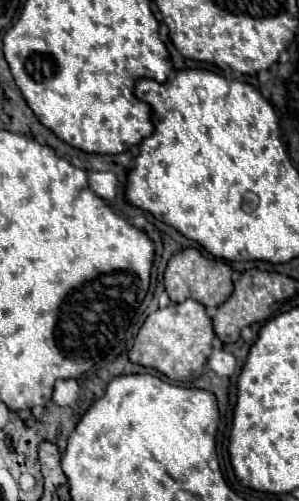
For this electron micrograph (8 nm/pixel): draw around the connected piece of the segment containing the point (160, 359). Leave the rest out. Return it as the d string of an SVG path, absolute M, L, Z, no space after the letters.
M185 300L181 304L169 304L163 310L155 310L143 322L133 348L129 350L129 360L147 368L155 368L171 380L193 382L197 380L211 356L211 342L215 338L213 326L205 308L195 300Z

